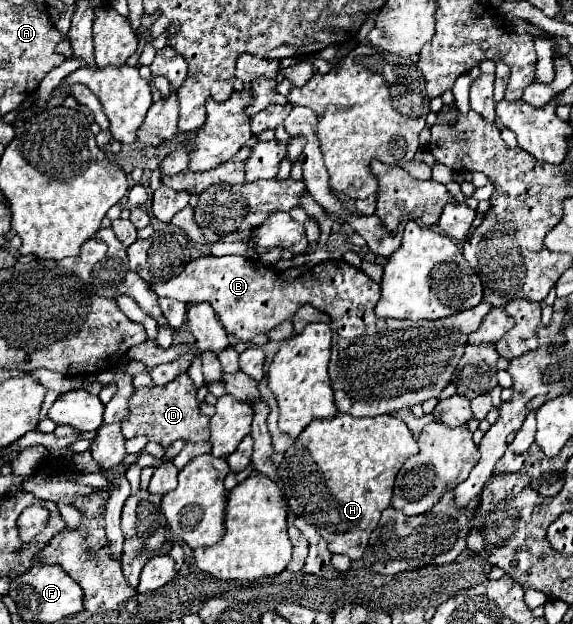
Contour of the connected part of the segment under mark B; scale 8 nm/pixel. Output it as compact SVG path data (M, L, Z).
M228 255L228 257L200 257L190 261L184 271L168 281L152 283L152 291L160 297L174 297L182 303L210 303L216 311L220 323L224 329L234 335L234 341L248 343L256 333L268 333L272 327L280 325L282 321L292 319L296 309L304 303L310 303L312 307L324 311L330 315L330 327L336 335L336 345L330 359L330 381L334 389L336 407L340 413L348 413L352 417L376 417L384 413L394 413L404 407L412 407L416 403L422 403L430 397L438 397L440 391L450 383L452 373L458 367L460 357L464 355L468 333L472 333L480 319L490 311L488 303L478 303L476 307L444 317L444 319L422 319L422 321L410 321L410 319L380 319L374 315L376 299L380 297L380 285L370 279L364 271L348 265L346 261L322 261L302 273L292 283L284 281L282 273L276 273L276 265L266 265L262 261L250 261L240 255Z

